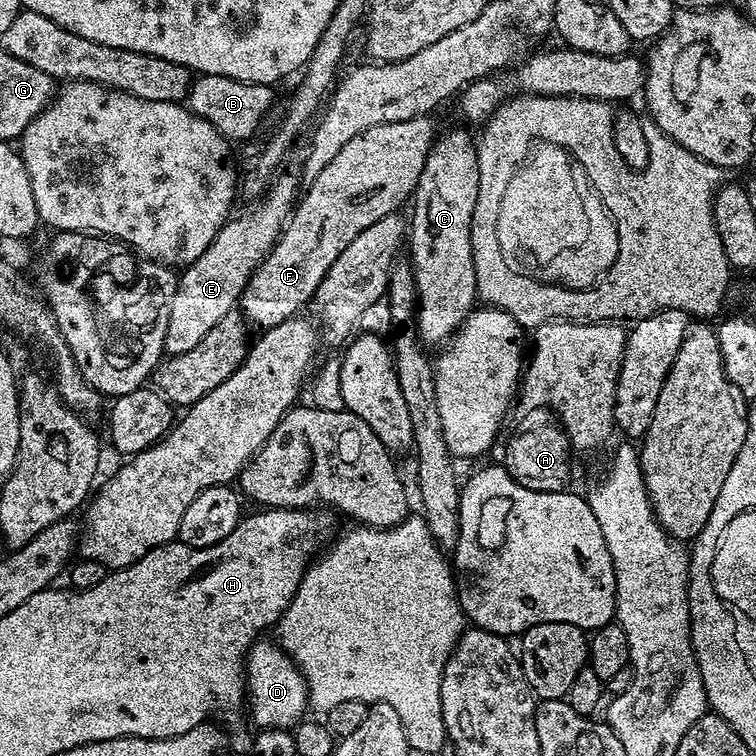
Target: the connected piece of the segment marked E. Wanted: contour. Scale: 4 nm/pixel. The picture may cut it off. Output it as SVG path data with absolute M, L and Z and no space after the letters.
M277 175L273 185L263 200L255 203L250 212L241 216L233 215L214 238L214 242L192 264L183 269L179 277L176 293L170 302L170 322L164 343L168 356L186 354L218 326L221 318L226 318L239 305L240 296L257 266L270 254L276 240L283 232L288 217L291 216L294 201L298 196L296 180L292 176Z

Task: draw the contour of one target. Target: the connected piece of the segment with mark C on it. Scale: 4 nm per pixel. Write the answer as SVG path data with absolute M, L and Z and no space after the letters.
M452 128L433 139L410 204L412 220L410 216L410 235L406 244L409 249L412 247L410 263L416 283L414 327L428 346L443 345L455 336L456 329L478 304L472 219L474 206L480 203L480 158L477 141L467 132L469 129L464 128Z

